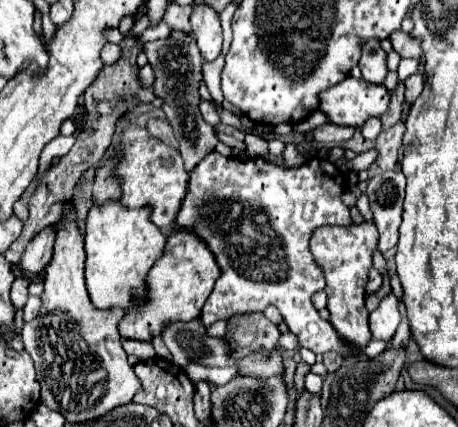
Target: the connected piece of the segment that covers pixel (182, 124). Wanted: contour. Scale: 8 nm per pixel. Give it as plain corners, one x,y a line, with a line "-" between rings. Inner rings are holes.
171,30
171,34
173,36
165,40
147,42
143,46
143,52
147,54
149,64
153,66
155,72
155,82
153,82
155,96
163,98
161,110
165,112
165,118
169,120
175,138
179,140
179,150
185,160
185,170
191,172
199,164
199,160
209,154
209,150
215,150
215,144
219,140
213,132
213,126
207,124
199,112
199,102
201,102
199,86
203,80
201,66
205,60
197,48
197,42
189,38
183,30

